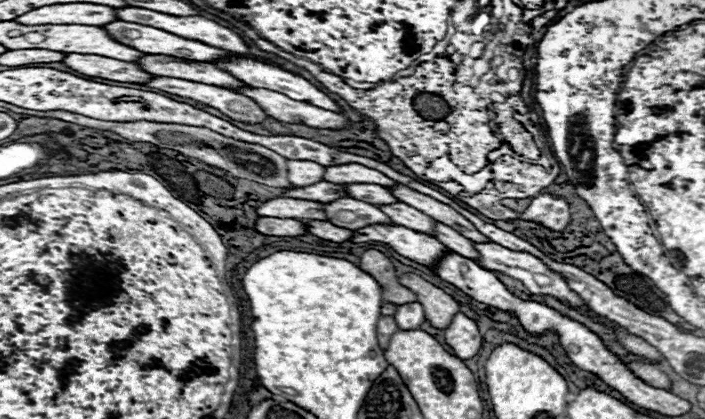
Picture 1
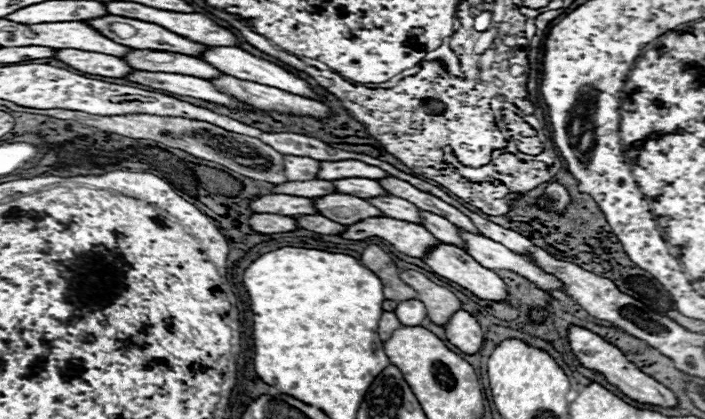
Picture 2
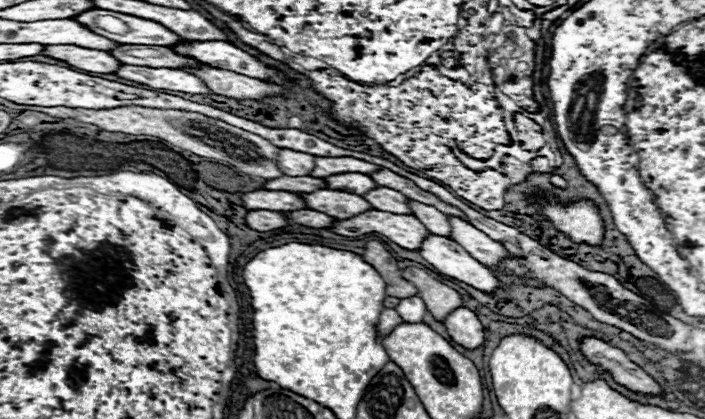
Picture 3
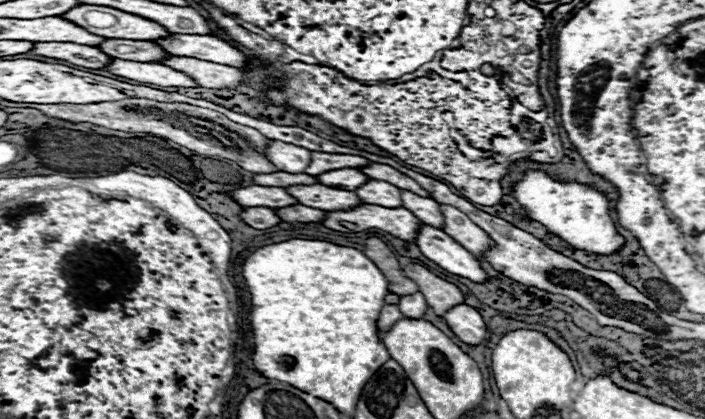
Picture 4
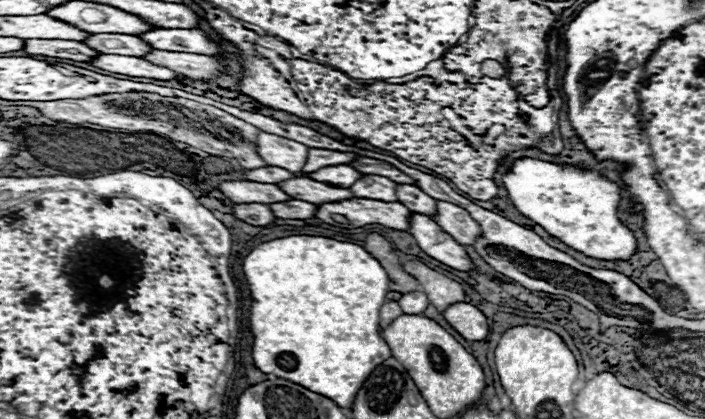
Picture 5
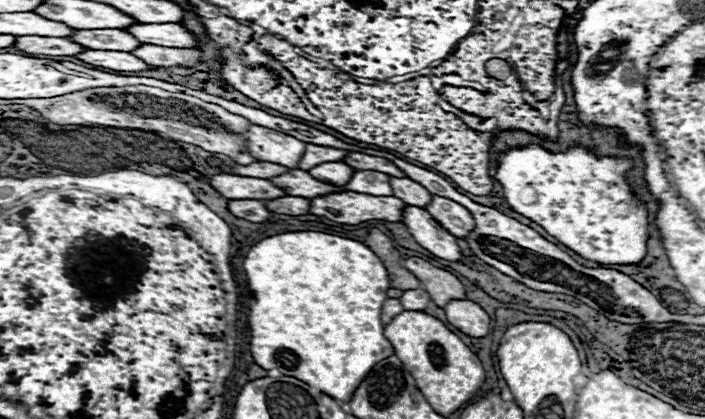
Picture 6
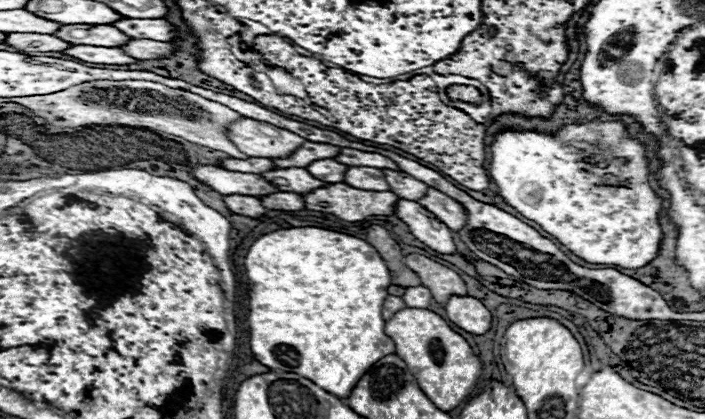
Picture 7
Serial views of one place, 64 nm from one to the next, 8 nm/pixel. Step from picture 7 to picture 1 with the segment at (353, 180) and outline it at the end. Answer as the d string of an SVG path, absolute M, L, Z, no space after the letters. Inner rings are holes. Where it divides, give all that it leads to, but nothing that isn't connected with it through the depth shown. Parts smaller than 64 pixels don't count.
M384 204L382 212L386 212L386 216L390 216L390 220L394 224L418 230L418 232L426 232L430 236L434 236L434 222L430 216L418 212L416 208L410 208L408 204Z

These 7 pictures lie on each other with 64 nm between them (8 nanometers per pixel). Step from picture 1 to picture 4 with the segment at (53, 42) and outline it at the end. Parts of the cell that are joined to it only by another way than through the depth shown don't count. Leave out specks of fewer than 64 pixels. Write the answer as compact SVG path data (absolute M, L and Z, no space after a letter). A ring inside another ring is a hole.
M60 16L34 20L30 32L34 32L34 42L76 42L86 46L98 46L102 42L102 36L94 36Z

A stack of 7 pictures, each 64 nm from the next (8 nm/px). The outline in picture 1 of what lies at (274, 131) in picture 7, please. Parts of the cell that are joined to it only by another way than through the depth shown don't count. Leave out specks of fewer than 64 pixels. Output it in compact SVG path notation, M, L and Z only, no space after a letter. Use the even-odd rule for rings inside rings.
M288 160L288 180L292 186L308 186L324 178L324 166L310 160Z

